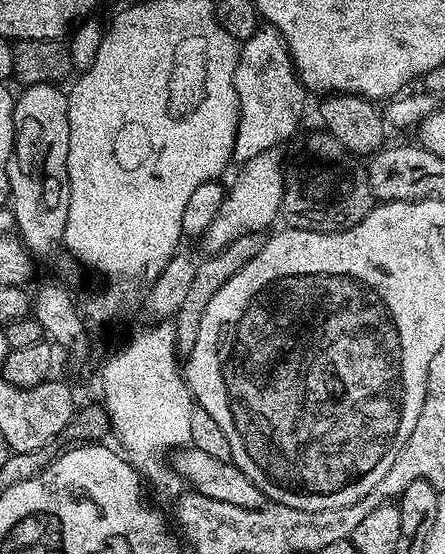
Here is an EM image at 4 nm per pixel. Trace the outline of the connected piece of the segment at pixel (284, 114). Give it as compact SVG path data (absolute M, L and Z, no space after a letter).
M265 24L257 29L250 39L240 47L235 64L235 92L239 96L239 128L235 136L234 159L244 164L249 158L259 156L268 150L284 147L284 142L297 130L301 117L305 114L305 97L307 91L301 83L296 70L293 69L293 59L289 57L289 49L285 47L283 36L271 25Z

